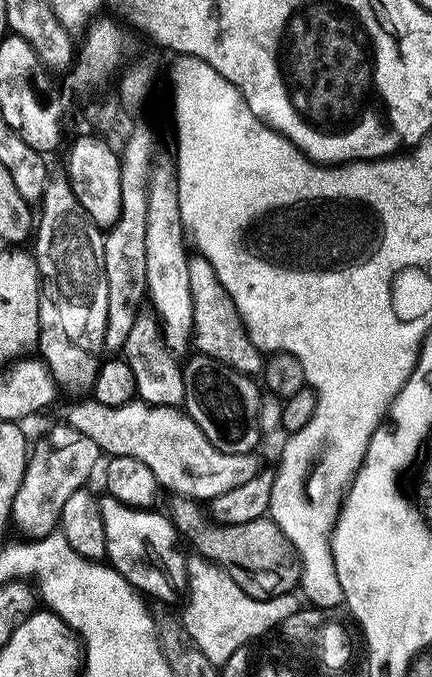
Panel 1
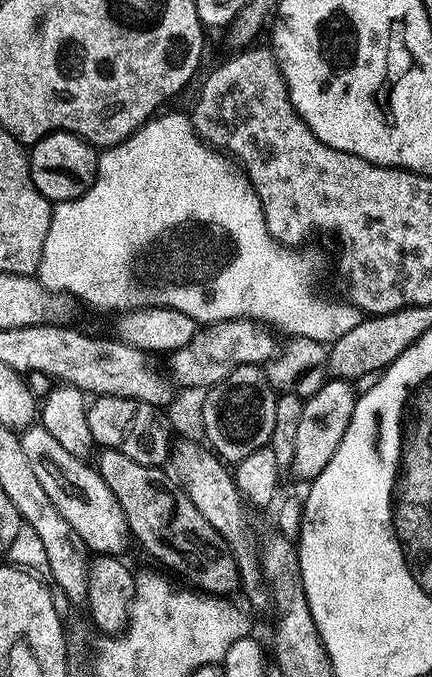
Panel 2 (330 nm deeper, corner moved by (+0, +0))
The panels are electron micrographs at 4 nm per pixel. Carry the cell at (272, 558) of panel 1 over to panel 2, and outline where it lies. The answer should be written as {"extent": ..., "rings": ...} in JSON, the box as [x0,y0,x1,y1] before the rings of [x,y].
{"extent":[99,448,241,598],"rings":[[[105,448],[99,454],[100,477],[106,486],[110,486],[110,494],[114,494],[118,506],[122,506],[122,514],[135,543],[137,540],[158,563],[181,572],[193,589],[225,598],[231,597],[231,592],[241,591],[239,568],[230,546],[202,518],[194,503],[163,467],[142,466],[113,448]]]}

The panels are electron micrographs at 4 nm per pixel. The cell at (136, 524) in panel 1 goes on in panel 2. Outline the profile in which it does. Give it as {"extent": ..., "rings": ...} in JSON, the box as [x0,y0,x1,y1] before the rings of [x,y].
{"extent":[19,426,130,556],"rings":[[[29,426],[19,433],[22,450],[34,469],[34,475],[42,485],[42,490],[50,497],[50,502],[58,506],[58,514],[70,522],[73,533],[82,538],[85,549],[96,554],[115,556],[123,553],[123,548],[130,544],[128,523],[122,514],[122,506],[110,494],[110,486],[100,477],[91,463],[74,458],[43,426]]]}

